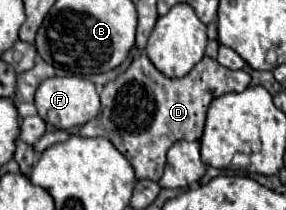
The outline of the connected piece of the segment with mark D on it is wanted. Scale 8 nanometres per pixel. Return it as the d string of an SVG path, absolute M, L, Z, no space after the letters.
M147 54L137 56L131 66L119 74L115 80L107 82L101 92L101 116L89 120L85 126L81 126L81 136L101 136L107 138L135 168L137 180L159 180L165 168L165 154L169 146L173 146L179 140L199 140L205 126L205 114L213 98L223 96L227 92L243 92L251 82L251 76L245 70L229 70L223 68L217 60L205 56L187 76L183 78L167 78L161 74L153 62L147 58Z

